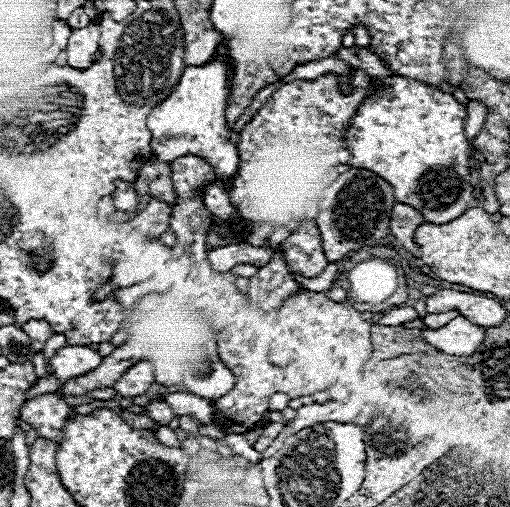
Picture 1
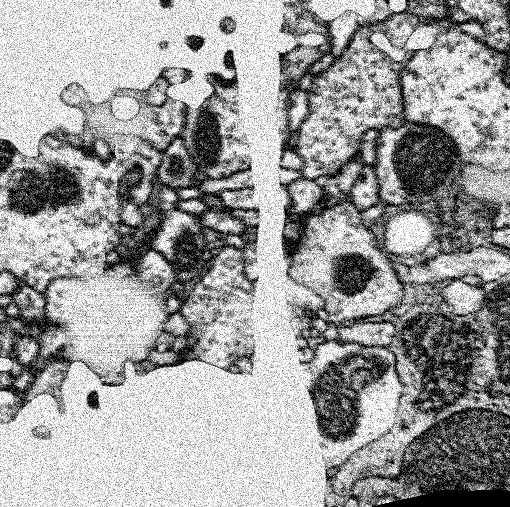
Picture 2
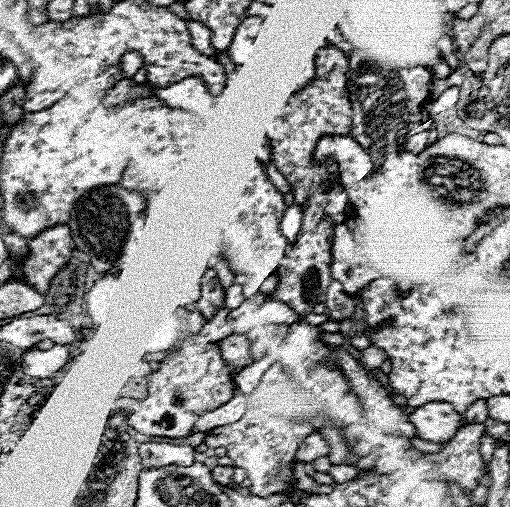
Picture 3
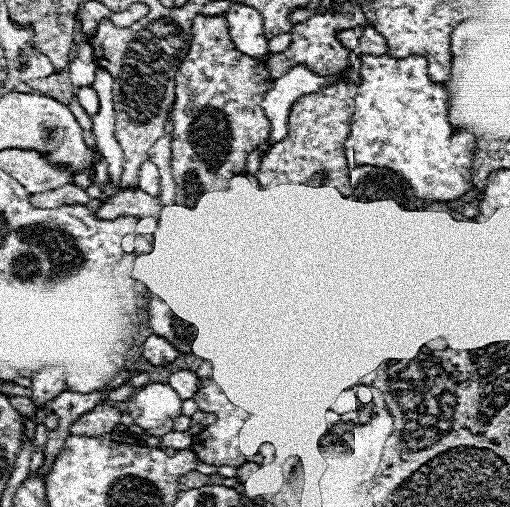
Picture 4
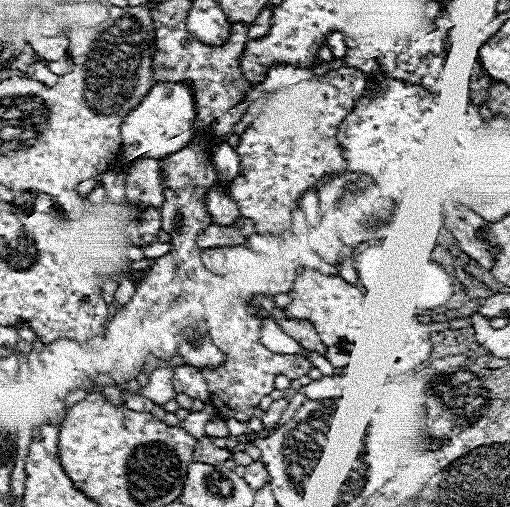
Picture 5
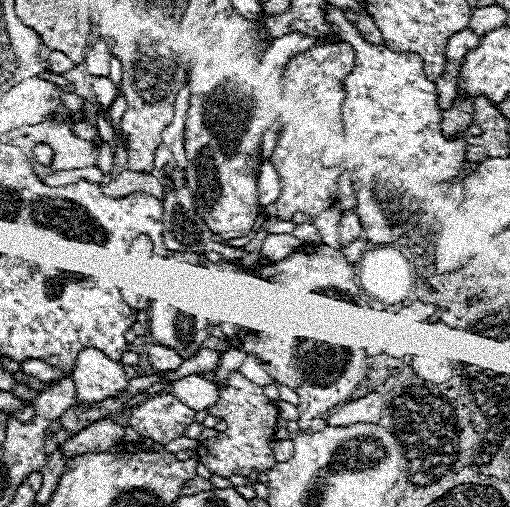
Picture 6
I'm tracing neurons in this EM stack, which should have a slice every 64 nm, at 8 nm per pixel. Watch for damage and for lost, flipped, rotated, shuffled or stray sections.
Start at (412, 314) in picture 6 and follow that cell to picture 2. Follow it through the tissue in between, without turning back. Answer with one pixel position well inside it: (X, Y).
(488, 264)

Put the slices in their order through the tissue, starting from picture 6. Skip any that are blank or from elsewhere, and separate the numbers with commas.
6, 4, 2, 3, 5, 1

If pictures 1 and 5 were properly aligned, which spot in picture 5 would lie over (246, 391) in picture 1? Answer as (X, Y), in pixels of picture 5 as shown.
(244, 371)

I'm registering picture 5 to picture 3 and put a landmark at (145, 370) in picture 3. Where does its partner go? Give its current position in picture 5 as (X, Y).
(433, 326)

